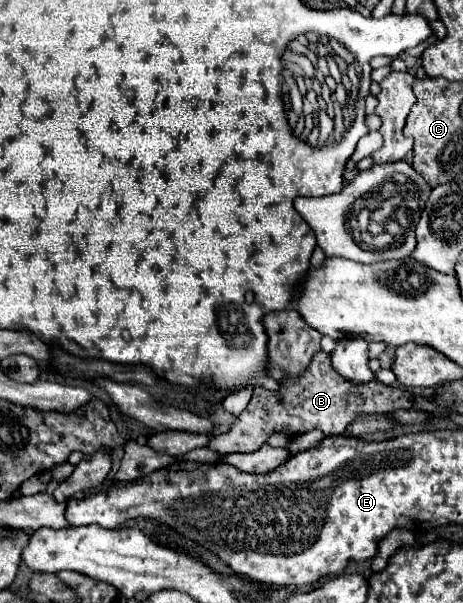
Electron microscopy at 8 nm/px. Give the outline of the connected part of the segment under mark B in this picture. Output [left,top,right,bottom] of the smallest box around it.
[206,349,416,455]

